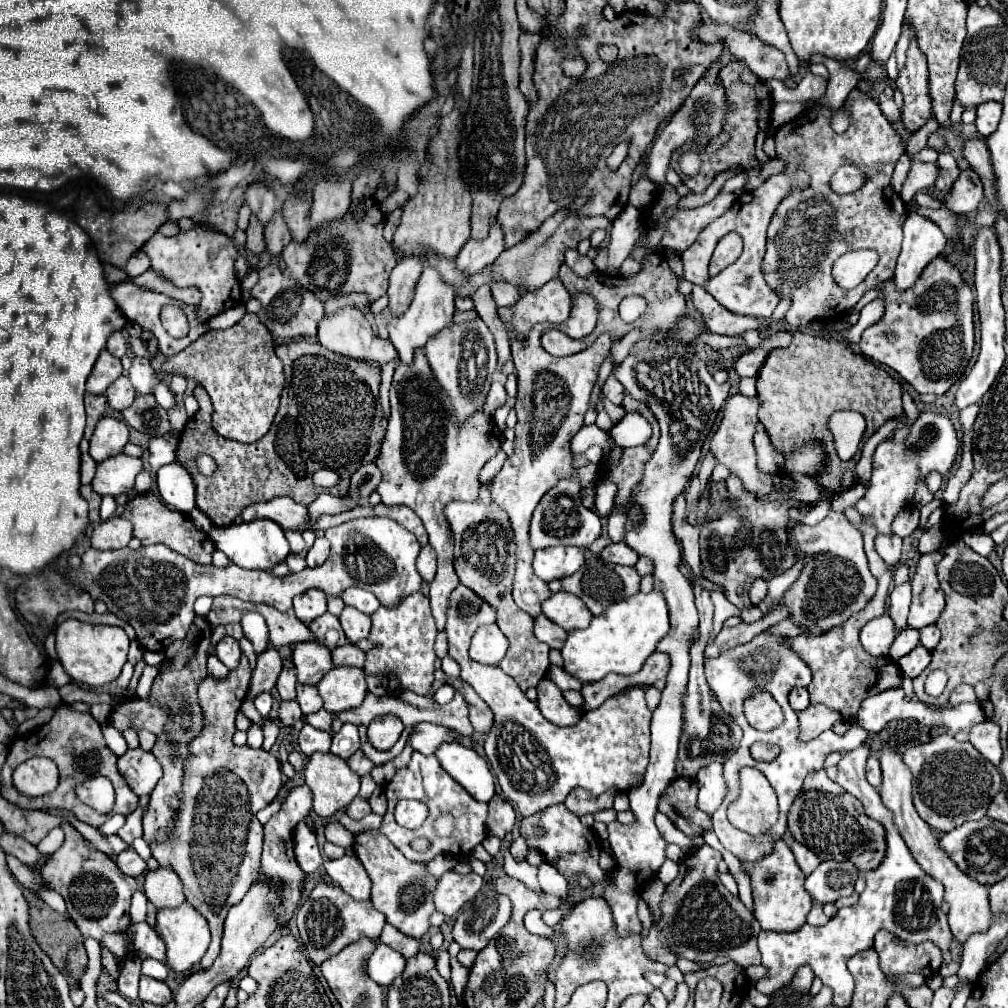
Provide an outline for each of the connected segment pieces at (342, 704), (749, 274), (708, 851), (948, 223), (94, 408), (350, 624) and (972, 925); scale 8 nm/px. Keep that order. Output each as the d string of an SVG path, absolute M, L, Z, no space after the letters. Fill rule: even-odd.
M332 668L320 682L318 692L328 712L344 712L362 704L366 696L366 680L362 668Z
M780 172L772 178L768 178L760 188L752 190L752 192L744 192L734 200L734 208L730 208L726 214L722 214L720 218L716 218L714 222L710 222L710 226L706 226L698 240L686 250L682 252L682 262L684 262L684 278L692 284L704 286L726 310L730 310L732 314L740 314L740 316L752 316L752 318L770 318L774 308L778 306L780 298L778 294L774 294L766 282L764 282L764 274L760 270L764 252L766 252L766 228L768 222L774 214L774 210L778 208L778 204L782 202L782 198L790 192L790 180L794 180L796 184L804 186L808 182L808 174L786 174ZM728 232L738 232L744 240L744 252L742 256L730 264L728 268L724 268L720 274L708 278L706 270L708 270L708 262L710 256L718 244L718 240L728 234Z
M708 844L696 848L694 854L684 856L676 880L666 886L666 892L662 896L660 926L650 928L650 934L642 940L644 954L648 958L672 966L676 964L676 958L670 954L670 950L676 950L684 958L698 964L714 962L716 958L728 958L742 968L760 964L756 938L762 928L754 914L716 878L720 860L720 852L712 850Z
M908 202L906 206L908 206L908 210L914 210L914 212L922 214L924 218L928 218L928 220L932 220L932 222L938 222L940 230L942 230L948 238L954 238L954 226L958 226L958 216L950 214L946 208L940 208L940 210L922 208L922 206L916 206L916 208L914 208L912 202Z
M86 394L84 402L86 402L86 416L88 416L84 438L88 440L88 438L92 436L92 432L94 432L94 426L98 424L98 420L100 420L102 414L104 414L104 408L106 408L106 396L104 396L104 394L100 394L100 396Z
M346 606L342 610L340 622L342 622L344 634L346 634L346 638L348 638L350 644L356 644L358 640L368 638L370 628L372 628L370 616L368 614L362 614L362 612L358 612L356 608L350 608L350 606Z
M884 744L878 750L878 754L880 754L880 768L882 768L882 786L880 786L882 802L884 802L886 808L892 810L894 822L896 822L902 838L906 838L906 844L910 846L910 852L914 854L914 860L932 878L938 878L944 884L944 888L946 888L944 900L950 904L948 924L950 924L950 930L952 930L954 938L960 944L964 944L968 936L972 936L976 932L986 932L990 928L992 912L990 912L990 906L988 906L988 890L980 882L974 882L972 878L966 878L966 874L962 874L962 870L958 870L958 866L954 866L954 862L950 862L948 854L938 850L938 838L934 836L930 826L926 826L926 822L914 810L914 804L912 804L912 772L904 764L902 754L894 752L888 744Z

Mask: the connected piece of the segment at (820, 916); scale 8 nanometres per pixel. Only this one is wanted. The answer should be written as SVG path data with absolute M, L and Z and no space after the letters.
M816 904L812 910L810 910L810 914L808 914L808 920L806 920L808 924L814 924L814 926L822 926L822 924L826 924L828 922L828 916L822 912L822 906L820 904Z

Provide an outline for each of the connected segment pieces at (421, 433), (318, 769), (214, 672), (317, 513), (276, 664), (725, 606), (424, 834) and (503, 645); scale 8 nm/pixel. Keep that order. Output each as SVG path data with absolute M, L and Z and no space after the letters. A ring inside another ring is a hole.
M424 350L414 352L412 364L398 364L390 386L390 420L376 466L382 470L378 494L386 506L410 506L428 530L430 546L438 554L438 572L430 582L430 606L438 630L444 630L446 610L452 590L460 584L452 564L452 530L444 516L444 506L454 500L478 498L478 472L496 456L502 446L502 430L482 410L476 410L464 422L454 414L454 406L442 386L436 382Z
M316 752L308 758L306 770L304 770L304 780L310 786L312 794L314 794L314 812L322 818L330 818L334 812L344 810L354 796L358 796L360 790L360 776L346 764L346 760L338 758L336 754L324 754L324 752Z
M208 656L208 674L214 678L226 678L228 668L216 656Z
M320 494L318 500L308 506L308 520L310 520L310 518L316 520L316 518L320 518L320 516L324 516L324 514L338 514L338 512L350 510L350 508L354 508L354 506L356 506L356 504L352 504L352 502L346 502L346 506L344 506L344 502L342 502L340 498L336 498L336 496Z
M268 648L264 654L260 654L252 676L252 684L248 690L248 700L252 700L262 690L272 690L280 670L282 670L282 658L276 652L276 648Z
M712 592L710 596L712 596L714 608L716 608L714 610L714 634L710 636L710 642L712 642L712 638L716 636L716 632L722 630L722 622L726 618L730 618L730 616L740 616L740 610L734 604L730 604L722 592Z
M414 752L412 754L412 760L408 762L408 766L404 766L402 770L396 772L396 776L386 784L386 798L388 798L388 812L384 816L384 822L382 822L382 834L410 860L416 860L416 862L430 862L434 856L438 854L452 854L452 856L468 856L472 852L472 848L476 844L480 844L484 838L486 838L486 810L488 810L488 804L482 804L482 802L476 802L442 766L436 758L428 758L420 752ZM404 798L414 798L414 800L420 800L424 802L428 808L430 808L430 816L428 820L418 828L418 830L406 830L406 828L400 828L398 822L394 820L394 808L400 800ZM442 812L448 812L456 818L456 830L452 832L450 838L436 838L434 834L434 820L442 814ZM416 838L426 838L430 842L428 850L426 852L418 852L412 848L412 840Z
M486 624L480 626L472 636L470 658L486 666L496 666L504 658L506 650L508 650L508 640L500 632L500 628L496 624Z

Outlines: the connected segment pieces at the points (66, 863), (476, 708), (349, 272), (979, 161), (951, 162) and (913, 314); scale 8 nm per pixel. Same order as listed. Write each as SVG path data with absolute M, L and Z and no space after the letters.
M66 824L62 828L66 832L66 842L62 844L60 850L50 854L44 862L44 866L40 868L42 884L48 890L62 894L62 898L66 900L68 916L72 918L72 922L76 924L80 934L84 938L96 938L100 942L102 968L106 968L106 972L112 976L112 980L118 980L122 962L102 944L102 936L104 934L122 934L130 926L128 910L130 910L130 898L136 892L136 880L132 876L122 874L120 868L110 858L106 858L106 854L90 852L84 846L82 836L72 826Z
M446 676L446 684L450 684L456 692L460 692L464 696L464 700L468 704L468 716L470 716L470 722L474 726L474 732L484 732L486 734L486 730L490 730L490 722L494 718L490 714L486 702L482 702L478 698L478 694L474 694L474 690L466 682L462 682L460 678Z
M372 198L364 200L364 216L354 218L352 208L342 218L316 226L306 242L290 242L284 250L284 262L290 270L290 276L298 280L304 288L314 292L322 302L326 296L364 292L370 294L372 300L378 300L388 288L388 276L396 266L396 258L392 254L392 246L382 236L384 214L372 202Z
M976 136L968 138L962 146L962 154L964 154L968 166L980 176L986 196L994 194L994 170L990 170L990 156L986 154L984 142Z
M942 152L938 156L936 164L938 164L940 172L938 172L938 178L936 178L934 186L936 186L938 190L942 190L942 192L948 192L950 186L954 184L954 180L956 180L958 174L960 174L960 170L958 170L958 166L956 166L956 160L951 154Z
M934 258L918 282L898 294L894 282L882 286L886 312L880 322L866 328L860 338L864 356L896 370L918 394L942 396L964 374L974 348L974 294L960 272L944 258Z

